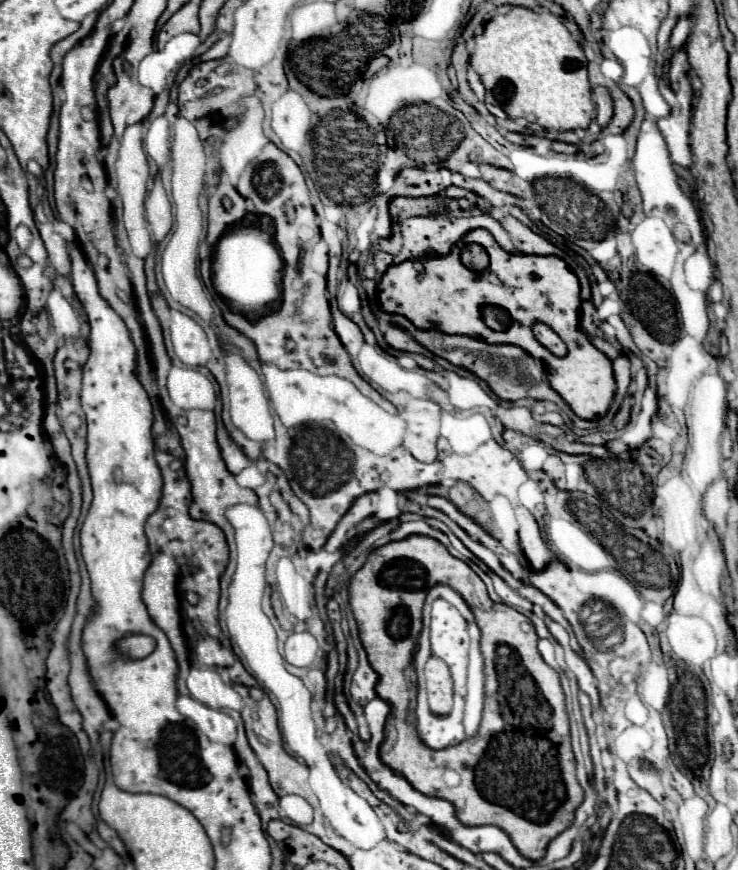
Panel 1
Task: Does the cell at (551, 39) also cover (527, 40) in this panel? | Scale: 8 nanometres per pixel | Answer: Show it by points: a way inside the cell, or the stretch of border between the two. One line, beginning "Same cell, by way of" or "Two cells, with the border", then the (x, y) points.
Same cell, by way of (552, 38)

